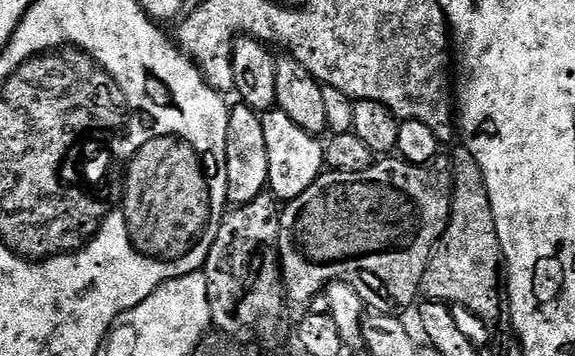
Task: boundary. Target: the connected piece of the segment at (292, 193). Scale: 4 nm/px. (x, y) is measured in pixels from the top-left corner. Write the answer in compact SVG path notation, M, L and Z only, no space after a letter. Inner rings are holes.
M282 111L265 112L260 121L266 134L266 152L270 158L268 188L271 195L280 202L296 200L302 194L306 194L306 190L310 190L310 186L314 186L314 182L325 171L325 145Z

